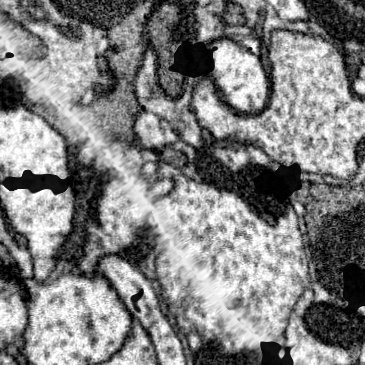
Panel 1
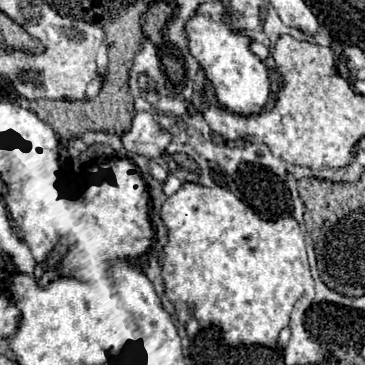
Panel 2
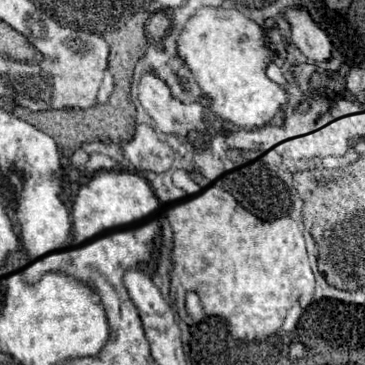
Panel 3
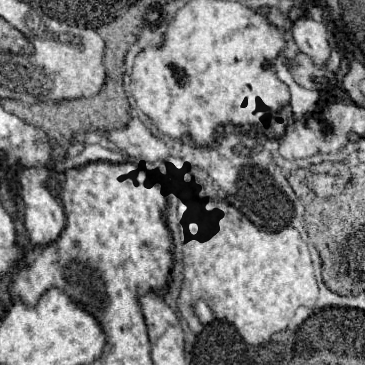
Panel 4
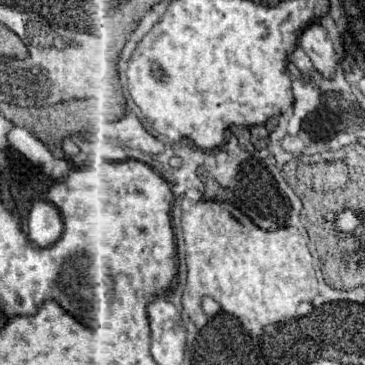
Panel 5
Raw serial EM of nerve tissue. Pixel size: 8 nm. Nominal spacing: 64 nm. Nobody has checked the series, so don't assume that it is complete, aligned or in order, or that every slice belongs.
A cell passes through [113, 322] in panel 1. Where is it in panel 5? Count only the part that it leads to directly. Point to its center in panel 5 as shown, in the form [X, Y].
[38, 353]

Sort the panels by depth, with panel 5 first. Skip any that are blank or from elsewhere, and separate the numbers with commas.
5, 4, 3, 2, 1

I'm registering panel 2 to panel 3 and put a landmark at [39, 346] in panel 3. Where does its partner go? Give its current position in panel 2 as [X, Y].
[46, 358]

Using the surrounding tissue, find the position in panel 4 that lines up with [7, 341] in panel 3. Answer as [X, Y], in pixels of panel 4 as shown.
[11, 350]

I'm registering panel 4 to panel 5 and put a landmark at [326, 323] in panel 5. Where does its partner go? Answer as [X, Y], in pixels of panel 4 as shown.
[326, 328]

